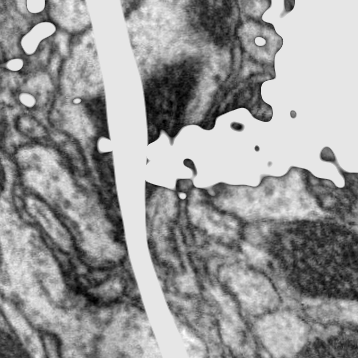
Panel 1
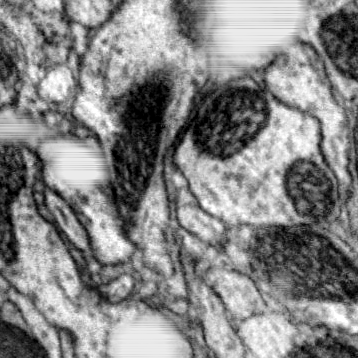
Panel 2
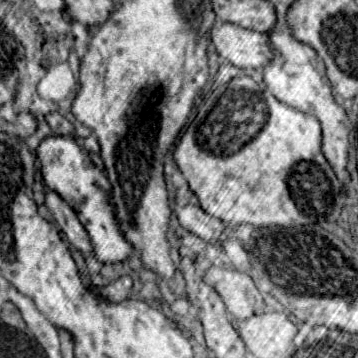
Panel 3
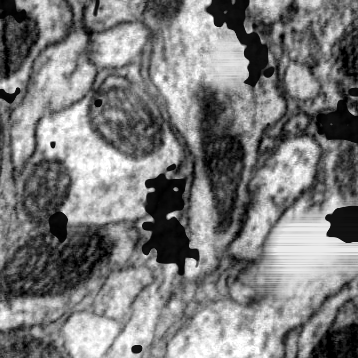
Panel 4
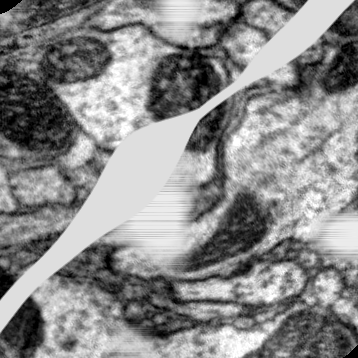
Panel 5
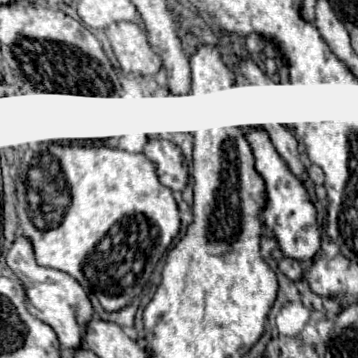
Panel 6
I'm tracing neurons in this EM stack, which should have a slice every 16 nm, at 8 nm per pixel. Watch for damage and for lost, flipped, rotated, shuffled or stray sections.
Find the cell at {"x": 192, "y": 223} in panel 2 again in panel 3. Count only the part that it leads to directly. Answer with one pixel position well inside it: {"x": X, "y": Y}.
{"x": 189, "y": 214}

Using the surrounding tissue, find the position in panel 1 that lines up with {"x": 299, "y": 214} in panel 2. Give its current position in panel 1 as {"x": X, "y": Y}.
{"x": 324, "y": 208}

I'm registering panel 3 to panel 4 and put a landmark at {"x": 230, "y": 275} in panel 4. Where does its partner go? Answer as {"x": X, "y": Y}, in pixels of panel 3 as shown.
{"x": 127, "y": 275}

